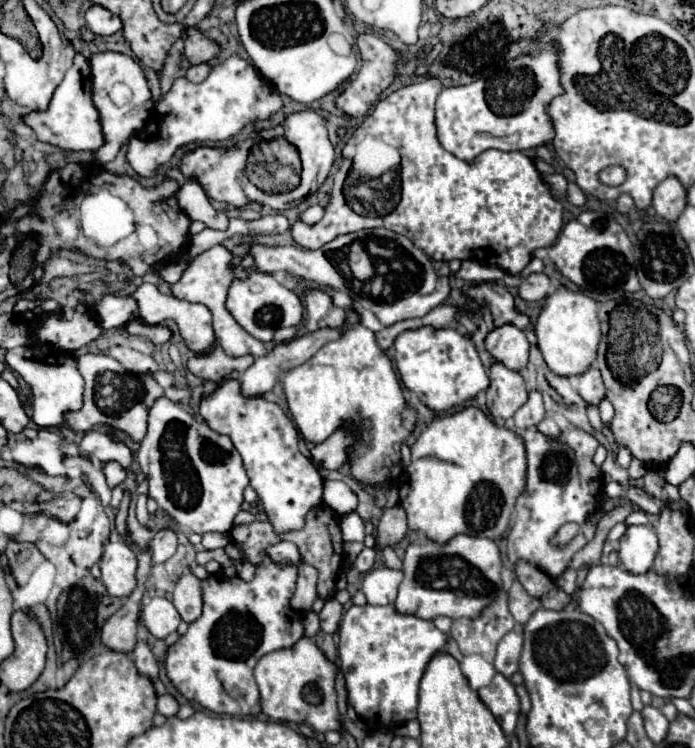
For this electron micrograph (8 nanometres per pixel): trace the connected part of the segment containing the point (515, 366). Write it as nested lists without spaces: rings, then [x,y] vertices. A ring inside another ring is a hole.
[[[514,324],[494,328],[486,336],[484,346],[496,358],[496,362],[502,362],[510,370],[520,370],[528,362],[530,344],[526,340],[526,334]]]

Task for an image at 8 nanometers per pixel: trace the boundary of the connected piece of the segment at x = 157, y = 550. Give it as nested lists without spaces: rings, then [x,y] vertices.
[[[162,528],[156,532],[156,536],[152,538],[150,542],[150,550],[152,550],[152,560],[156,564],[162,564],[166,562],[174,552],[176,552],[176,546],[178,546],[178,536],[172,528]]]

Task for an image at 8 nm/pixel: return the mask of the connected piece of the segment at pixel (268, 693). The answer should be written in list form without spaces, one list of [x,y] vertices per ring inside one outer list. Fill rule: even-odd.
[[[308,636],[298,640],[294,648],[266,654],[254,668],[254,678],[260,688],[262,712],[280,722],[306,722],[318,732],[340,730],[340,714],[334,690],[336,664]]]

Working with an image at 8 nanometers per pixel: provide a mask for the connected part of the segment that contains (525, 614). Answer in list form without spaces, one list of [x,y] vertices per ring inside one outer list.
[[[518,580],[512,582],[512,588],[508,590],[506,598],[508,598],[508,610],[518,624],[524,624],[530,618],[530,612],[534,612],[542,606],[540,600],[530,596]]]

